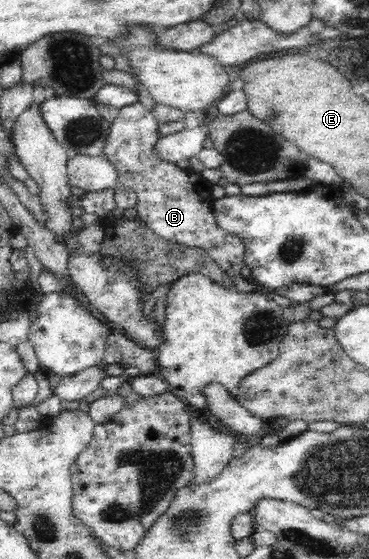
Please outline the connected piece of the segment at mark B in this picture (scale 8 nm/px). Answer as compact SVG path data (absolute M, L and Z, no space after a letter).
M138 101L119 110L108 128L103 154L114 165L117 182L135 192L134 208L148 227L166 240L205 250L234 280L245 265L244 240L219 227L213 211L214 184L205 180L200 172L190 168L182 170L176 162L162 160L157 155L156 147L161 138L158 121Z

